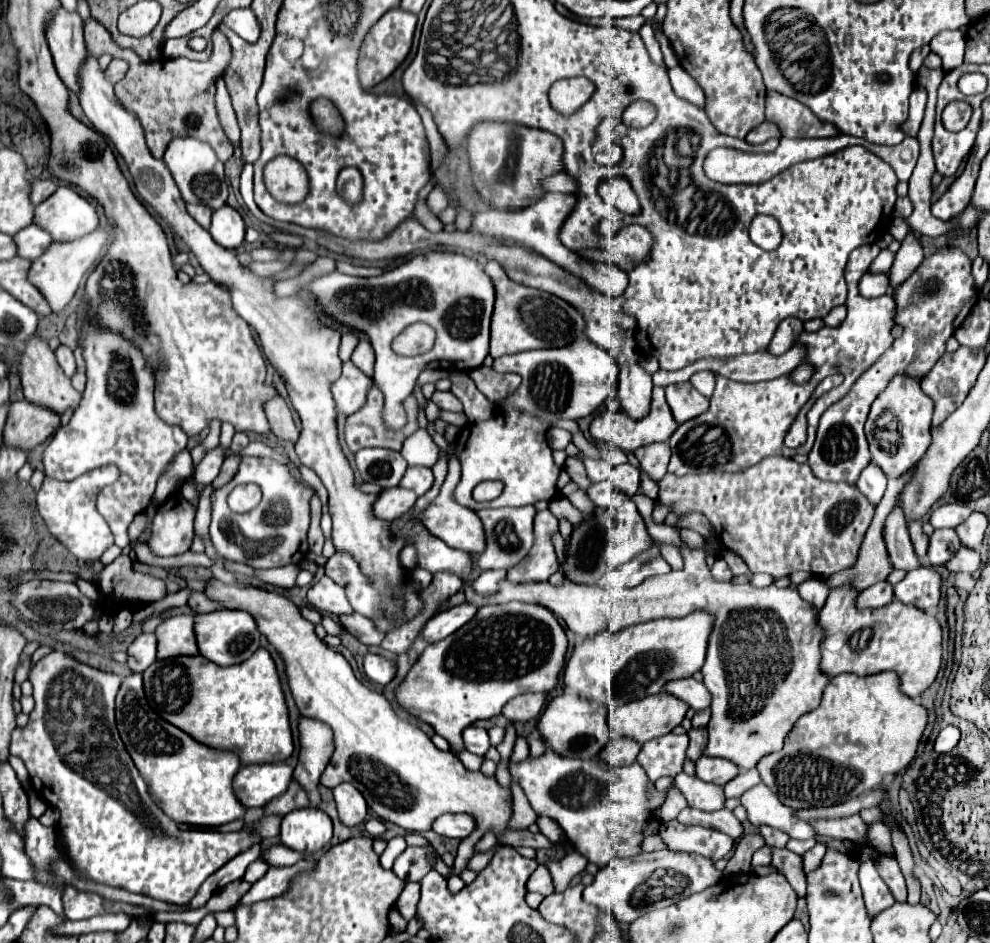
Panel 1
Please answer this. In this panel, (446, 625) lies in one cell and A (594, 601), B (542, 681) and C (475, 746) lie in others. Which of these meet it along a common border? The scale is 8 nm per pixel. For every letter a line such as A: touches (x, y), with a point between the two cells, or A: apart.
A: touches (473, 604)
B: touches (456, 630)
C: apart

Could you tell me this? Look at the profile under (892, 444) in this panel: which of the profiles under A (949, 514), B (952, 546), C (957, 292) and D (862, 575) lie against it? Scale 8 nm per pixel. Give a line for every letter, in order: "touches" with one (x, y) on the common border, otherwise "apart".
A: apart
B: apart
C: touches (873, 402)
D: touches (901, 475)

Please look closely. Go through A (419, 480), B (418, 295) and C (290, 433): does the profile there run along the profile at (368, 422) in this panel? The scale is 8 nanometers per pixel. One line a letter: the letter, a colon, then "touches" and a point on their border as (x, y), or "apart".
A: apart
B: touches (382, 408)
C: apart

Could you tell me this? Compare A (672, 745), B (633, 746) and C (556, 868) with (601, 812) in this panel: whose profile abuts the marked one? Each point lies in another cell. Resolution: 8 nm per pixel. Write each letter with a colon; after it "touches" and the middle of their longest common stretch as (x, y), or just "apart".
A: touches (645, 772)
B: touches (614, 766)
C: touches (583, 856)

